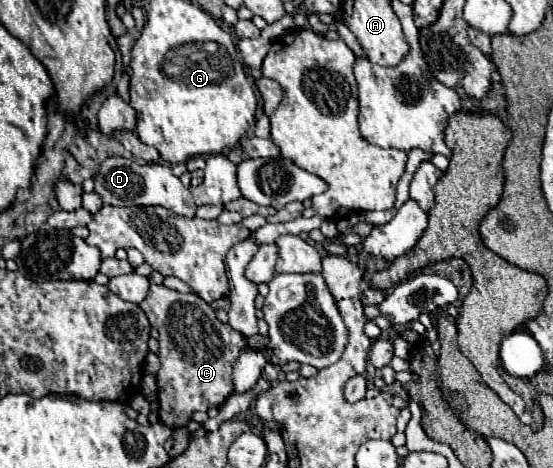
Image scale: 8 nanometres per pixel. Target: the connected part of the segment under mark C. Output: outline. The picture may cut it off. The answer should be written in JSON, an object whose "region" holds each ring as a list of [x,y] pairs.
{"region":[[[151,285],[149,295],[139,307],[159,331],[159,419],[171,429],[185,427],[195,411],[221,407],[223,401],[233,393],[231,369],[241,351],[265,349],[269,345],[269,337],[245,337],[243,333],[231,329],[231,325],[221,323],[215,317],[213,307],[197,293],[177,293],[163,285]]]}

